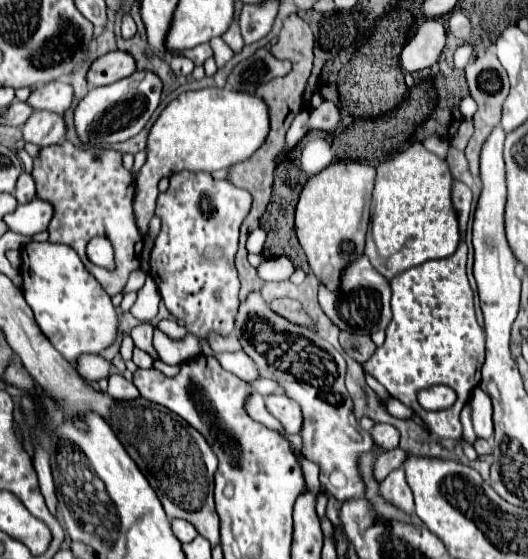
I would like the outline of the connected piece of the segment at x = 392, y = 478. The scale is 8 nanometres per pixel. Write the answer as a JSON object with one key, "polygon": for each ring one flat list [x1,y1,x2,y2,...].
{"polygon":[[394,469,386,481,382,481,382,495,392,501,394,505,398,505,400,509,404,509,406,513,414,511,414,501,412,501,412,489,406,485,406,475,404,469]]}

